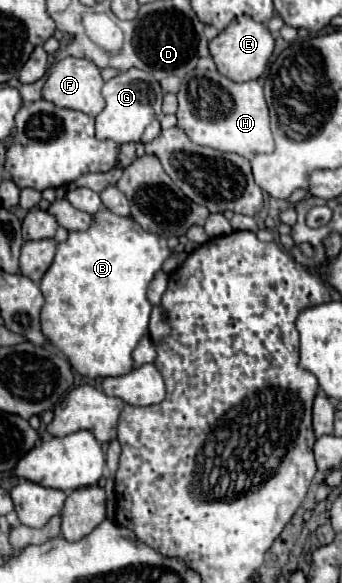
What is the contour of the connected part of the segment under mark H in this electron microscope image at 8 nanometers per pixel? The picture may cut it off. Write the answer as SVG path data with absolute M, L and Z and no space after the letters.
M193 71L183 77L177 99L177 127L181 127L193 143L223 153L237 153L245 159L275 151L269 109L259 81L235 83L219 71Z

